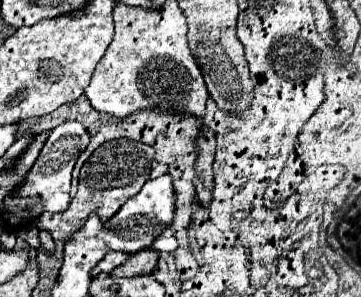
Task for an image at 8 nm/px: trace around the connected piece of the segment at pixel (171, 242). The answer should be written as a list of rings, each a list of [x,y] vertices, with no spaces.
[[[159,235],[149,249],[151,251],[159,251],[159,253],[163,253],[163,251],[173,253],[177,249],[177,239],[173,235]]]

